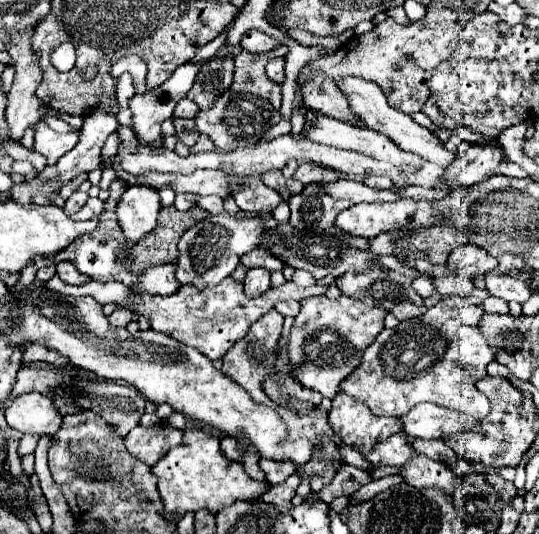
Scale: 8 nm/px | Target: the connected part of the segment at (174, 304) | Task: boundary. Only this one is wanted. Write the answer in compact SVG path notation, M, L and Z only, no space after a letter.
M225 278L221 284L205 290L197 288L179 288L171 296L153 296L153 294L131 294L133 306L129 306L133 312L149 316L151 328L155 332L163 332L167 336L173 336L175 340L197 348L201 354L205 354L209 360L219 360L223 354L237 342L241 340L249 328L265 316L279 300L303 300L303 298L313 298L313 296L323 296L329 286L309 286L301 288L293 282L285 282L283 286L269 288L257 298L249 298L243 292L243 284L235 282L233 278Z

